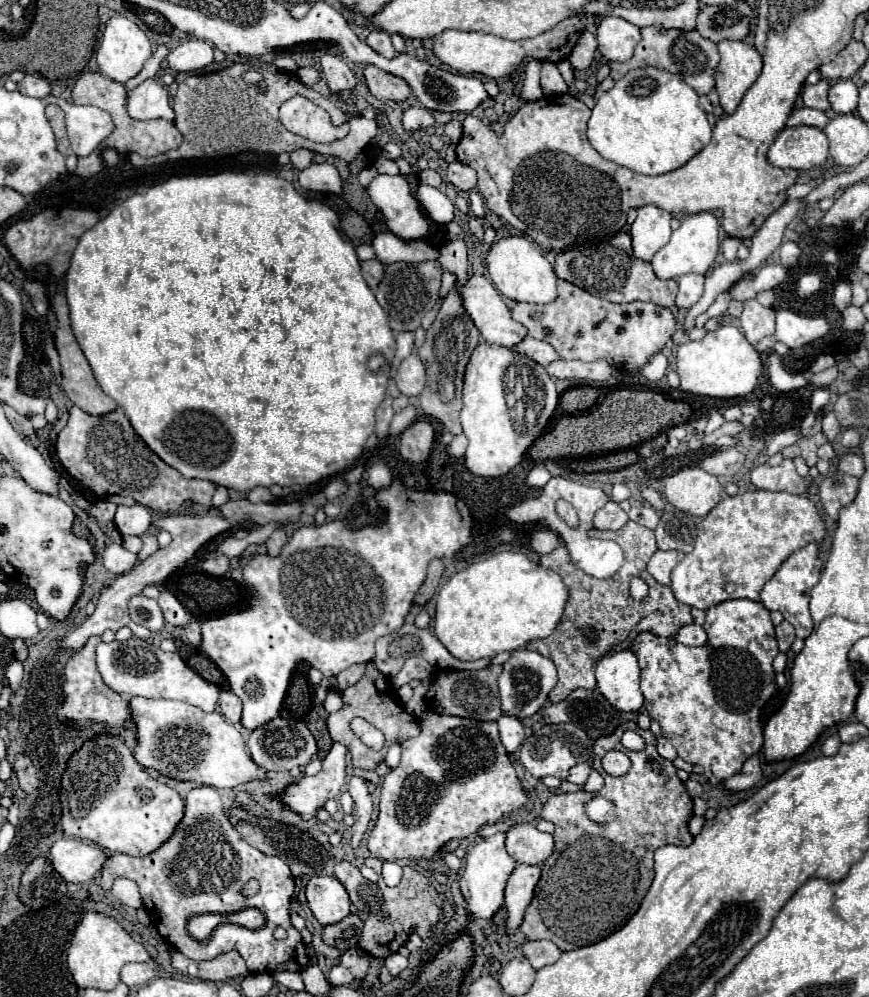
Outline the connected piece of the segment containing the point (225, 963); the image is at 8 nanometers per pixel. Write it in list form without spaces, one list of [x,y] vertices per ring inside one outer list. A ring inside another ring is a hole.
[[[170,951],[172,955],[172,967],[192,979],[206,979],[206,981],[230,981],[238,977],[248,975],[248,967],[244,959],[236,953],[224,953],[222,957],[216,957],[212,961],[192,961],[184,957],[178,951]]]

